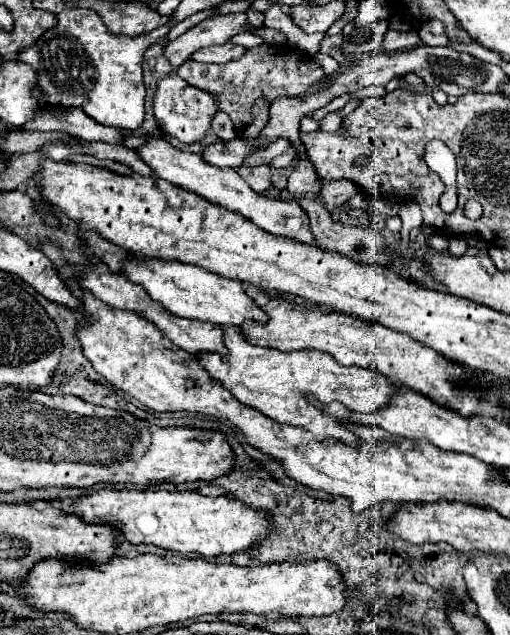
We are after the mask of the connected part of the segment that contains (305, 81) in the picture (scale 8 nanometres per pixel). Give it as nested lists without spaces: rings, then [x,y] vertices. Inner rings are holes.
[[[267,43],[247,49],[245,57],[239,57],[237,61],[229,61],[225,65],[201,65],[189,59],[177,69],[177,75],[193,87],[219,95],[219,109],[231,117],[237,129],[249,127],[253,123],[253,107],[259,99],[273,103],[277,97],[309,95],[309,89],[313,89],[317,83],[321,85],[327,79],[325,71],[313,57],[303,55],[299,49],[291,49],[287,45],[271,47]]]

